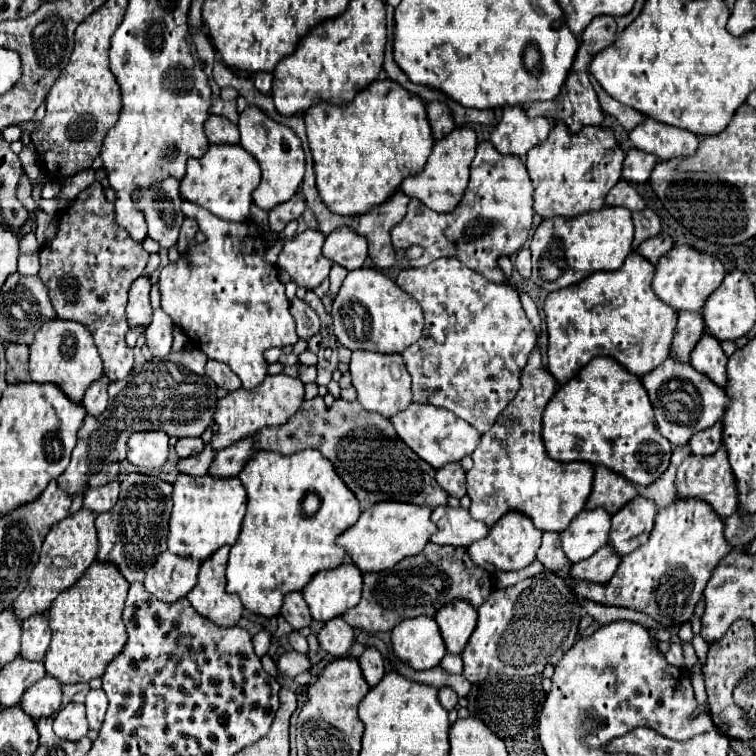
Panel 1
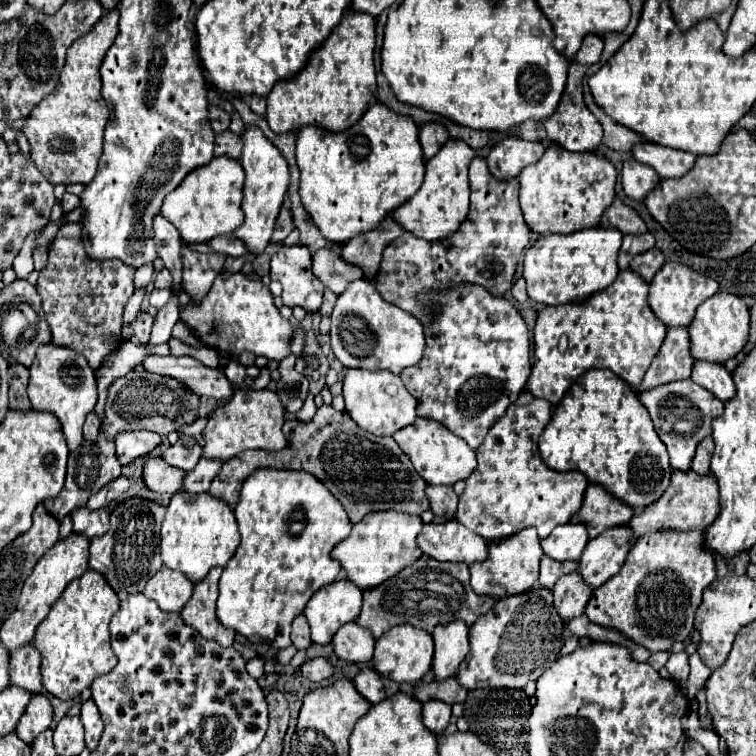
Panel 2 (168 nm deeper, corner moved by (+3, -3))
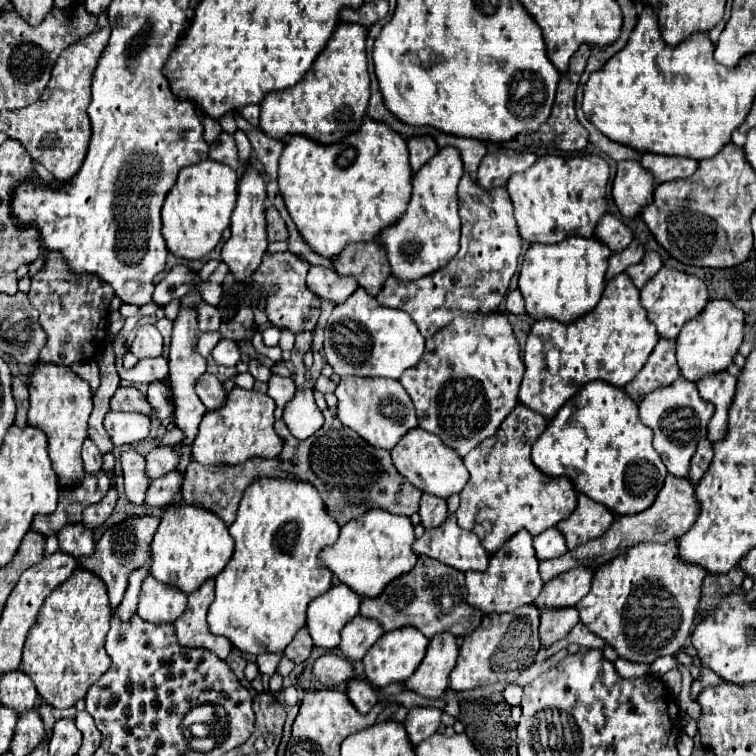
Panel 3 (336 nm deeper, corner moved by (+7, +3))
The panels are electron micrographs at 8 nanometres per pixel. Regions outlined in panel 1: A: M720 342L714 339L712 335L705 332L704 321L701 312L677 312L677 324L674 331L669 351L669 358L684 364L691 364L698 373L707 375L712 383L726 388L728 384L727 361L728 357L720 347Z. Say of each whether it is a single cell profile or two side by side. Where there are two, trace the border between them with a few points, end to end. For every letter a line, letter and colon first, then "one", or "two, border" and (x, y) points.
A: two, border (704, 331), (691, 350), (690, 363)

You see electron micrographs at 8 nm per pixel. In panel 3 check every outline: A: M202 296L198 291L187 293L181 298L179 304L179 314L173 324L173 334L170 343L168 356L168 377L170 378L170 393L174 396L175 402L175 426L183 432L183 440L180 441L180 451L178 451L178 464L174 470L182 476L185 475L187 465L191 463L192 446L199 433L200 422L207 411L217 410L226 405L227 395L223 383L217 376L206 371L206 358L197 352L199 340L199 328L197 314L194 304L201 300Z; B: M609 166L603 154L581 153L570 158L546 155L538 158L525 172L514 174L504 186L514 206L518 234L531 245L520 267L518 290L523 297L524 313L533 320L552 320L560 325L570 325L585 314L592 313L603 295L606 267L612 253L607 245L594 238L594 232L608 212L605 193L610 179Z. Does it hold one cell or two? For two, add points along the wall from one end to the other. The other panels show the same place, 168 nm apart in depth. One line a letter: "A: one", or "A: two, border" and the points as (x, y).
A: two, border (205, 370), (195, 383), (195, 392), (208, 410)
B: two, border (593, 237), (570, 236), (555, 243), (536, 242), (531, 245)

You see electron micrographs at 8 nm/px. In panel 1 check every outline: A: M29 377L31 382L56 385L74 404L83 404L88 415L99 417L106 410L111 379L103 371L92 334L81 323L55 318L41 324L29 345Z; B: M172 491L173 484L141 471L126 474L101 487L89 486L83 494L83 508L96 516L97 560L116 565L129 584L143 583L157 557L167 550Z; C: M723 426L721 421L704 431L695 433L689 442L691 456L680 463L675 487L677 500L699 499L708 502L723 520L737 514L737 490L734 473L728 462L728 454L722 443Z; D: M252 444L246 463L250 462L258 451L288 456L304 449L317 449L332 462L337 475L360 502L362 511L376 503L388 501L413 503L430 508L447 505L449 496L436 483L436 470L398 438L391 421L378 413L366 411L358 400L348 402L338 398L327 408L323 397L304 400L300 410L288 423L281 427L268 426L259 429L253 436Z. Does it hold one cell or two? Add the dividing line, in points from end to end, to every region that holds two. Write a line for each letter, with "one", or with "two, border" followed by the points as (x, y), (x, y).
A: two, border (104, 374), (86, 389), (81, 401), (82, 403)
B: two, border (120, 479), (116, 502), (107, 512), (100, 512), (96, 516)
C: two, border (722, 446), (707, 456), (691, 456)
D: one

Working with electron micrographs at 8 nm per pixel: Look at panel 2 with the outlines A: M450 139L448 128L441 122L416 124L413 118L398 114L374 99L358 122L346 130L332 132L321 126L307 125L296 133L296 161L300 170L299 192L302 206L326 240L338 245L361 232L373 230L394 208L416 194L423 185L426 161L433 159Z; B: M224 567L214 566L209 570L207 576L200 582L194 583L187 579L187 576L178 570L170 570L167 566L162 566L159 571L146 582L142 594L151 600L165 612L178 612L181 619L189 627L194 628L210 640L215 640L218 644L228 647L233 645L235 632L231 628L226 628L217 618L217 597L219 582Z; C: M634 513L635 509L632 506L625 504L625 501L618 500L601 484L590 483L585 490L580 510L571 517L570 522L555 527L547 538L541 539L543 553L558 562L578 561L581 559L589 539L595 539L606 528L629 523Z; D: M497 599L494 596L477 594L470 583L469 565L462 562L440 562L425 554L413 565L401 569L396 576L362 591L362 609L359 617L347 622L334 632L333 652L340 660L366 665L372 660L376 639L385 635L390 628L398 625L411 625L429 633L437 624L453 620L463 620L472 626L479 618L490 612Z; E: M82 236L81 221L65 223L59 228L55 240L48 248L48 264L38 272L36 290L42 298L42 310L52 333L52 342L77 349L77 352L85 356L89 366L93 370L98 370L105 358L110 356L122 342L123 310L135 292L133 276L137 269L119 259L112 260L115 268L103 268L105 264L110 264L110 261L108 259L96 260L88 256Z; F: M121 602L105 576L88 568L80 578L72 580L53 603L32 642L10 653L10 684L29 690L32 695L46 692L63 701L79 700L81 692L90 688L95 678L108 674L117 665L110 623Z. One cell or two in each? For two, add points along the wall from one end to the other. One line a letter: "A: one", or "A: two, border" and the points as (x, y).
A: two, border (420, 125), (418, 139), (425, 161)
B: two, border (194, 583), (192, 593), (180, 612)
C: two, border (570, 522), (582, 521), (585, 523), (590, 538)
D: two, border (354, 622), (364, 627), (376, 638)
E: one
F: two, border (32, 640), (34, 647), (40, 653), (40, 676), (42, 688), (45, 691)

